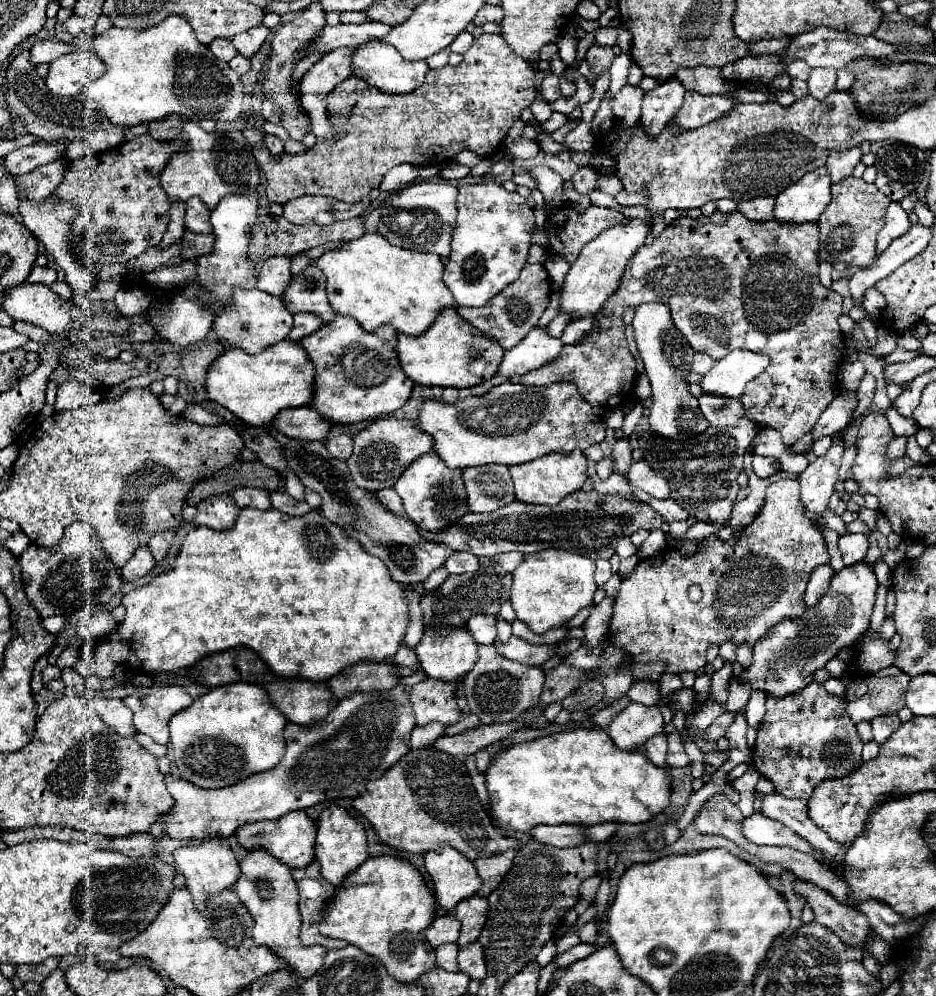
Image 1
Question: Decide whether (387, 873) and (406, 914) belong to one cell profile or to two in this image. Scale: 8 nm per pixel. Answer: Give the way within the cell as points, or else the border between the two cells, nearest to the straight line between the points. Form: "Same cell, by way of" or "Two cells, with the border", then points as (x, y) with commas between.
Same cell, by way of (391, 896)

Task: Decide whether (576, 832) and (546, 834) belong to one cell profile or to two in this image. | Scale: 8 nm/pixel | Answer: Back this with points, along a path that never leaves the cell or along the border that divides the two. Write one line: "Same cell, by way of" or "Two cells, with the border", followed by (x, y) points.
Same cell, by way of (561, 831)

